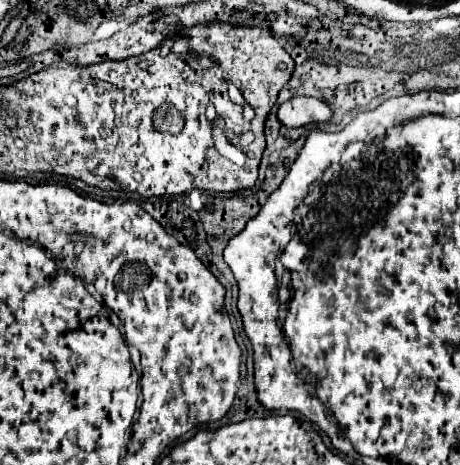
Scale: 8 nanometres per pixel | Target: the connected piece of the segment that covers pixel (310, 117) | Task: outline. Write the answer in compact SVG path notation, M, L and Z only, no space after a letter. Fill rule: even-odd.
M293 97L285 101L277 111L279 121L285 127L305 127L309 123L323 123L331 119L331 109L317 97Z

